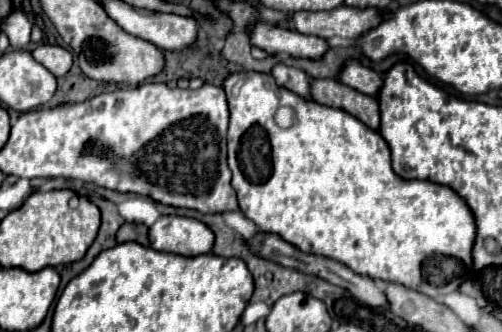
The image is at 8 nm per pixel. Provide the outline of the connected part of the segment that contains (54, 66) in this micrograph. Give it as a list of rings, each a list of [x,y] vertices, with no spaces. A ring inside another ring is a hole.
[[[39,45],[35,51],[33,51],[33,57],[45,65],[55,77],[61,77],[65,75],[71,65],[73,65],[73,57],[67,49],[63,47],[53,47],[53,45]]]

